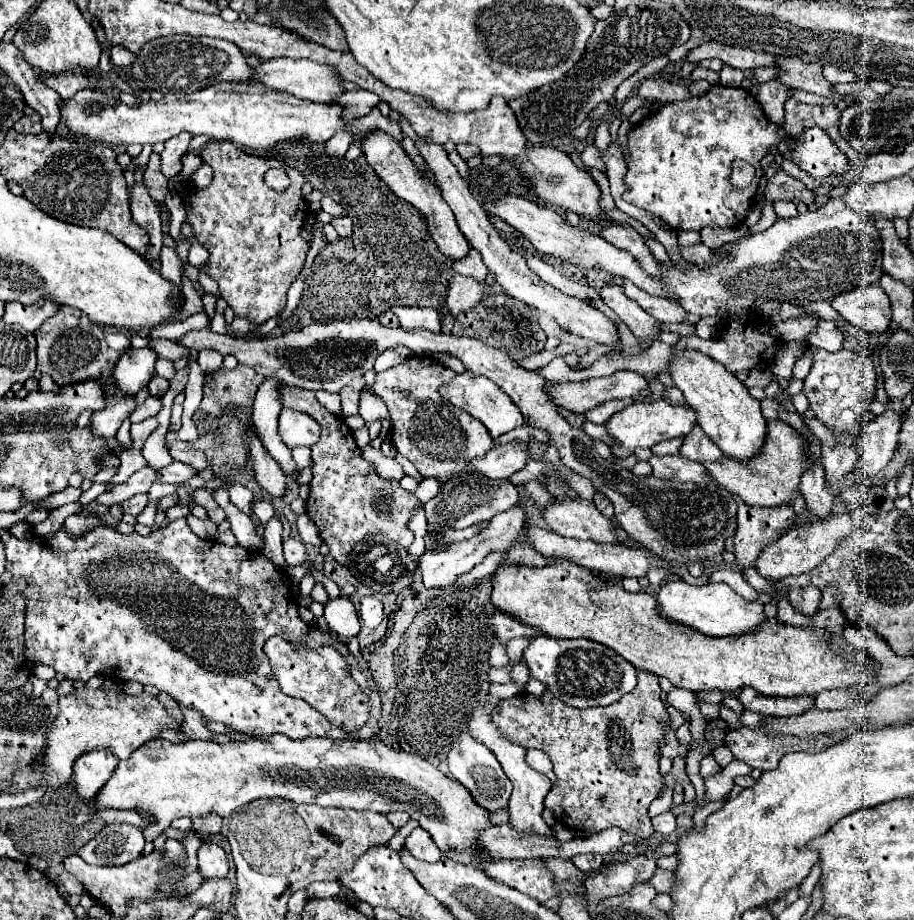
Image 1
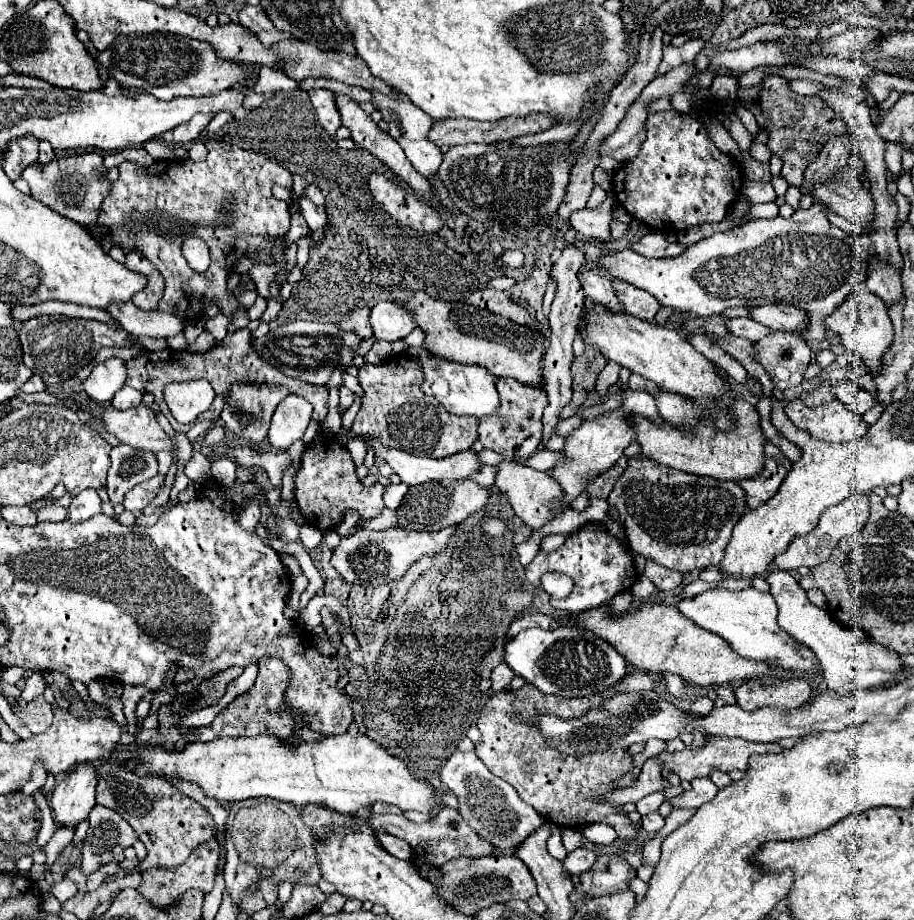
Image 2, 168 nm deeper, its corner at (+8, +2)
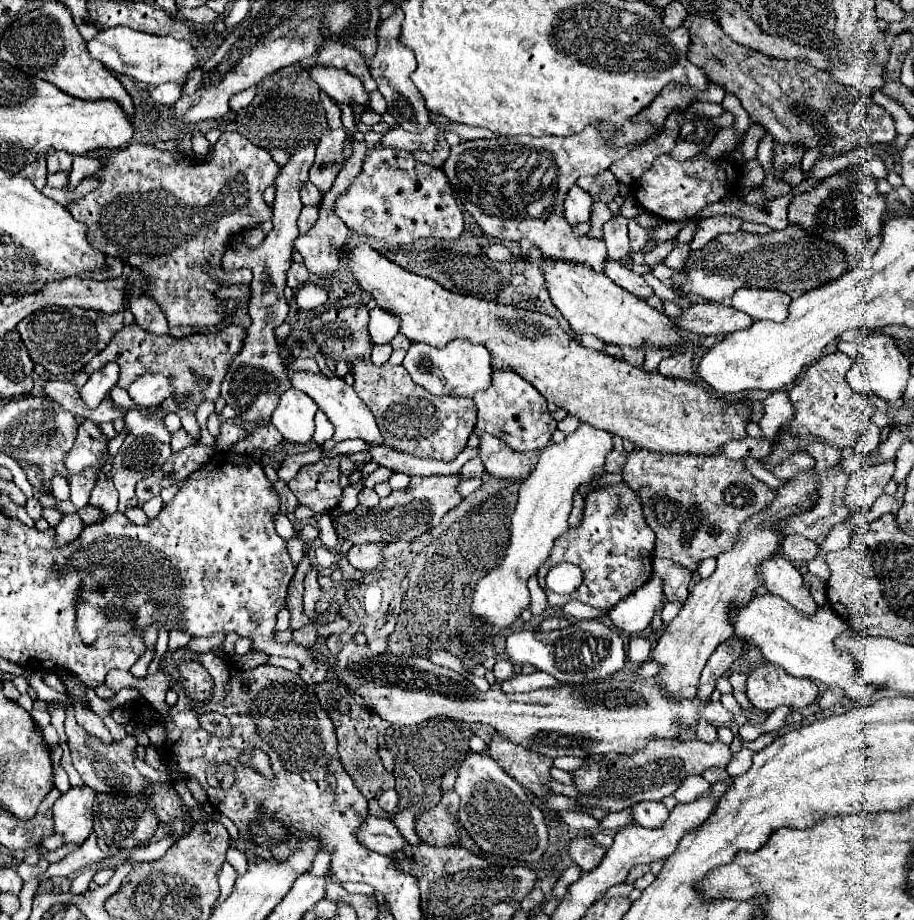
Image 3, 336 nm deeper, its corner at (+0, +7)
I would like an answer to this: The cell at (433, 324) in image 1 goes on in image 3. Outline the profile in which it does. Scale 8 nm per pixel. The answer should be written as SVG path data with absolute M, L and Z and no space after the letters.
M379 306L371 308L369 334L373 344L391 342L399 334L399 326L401 326L401 320L395 318L395 314L389 314L387 310L381 310Z

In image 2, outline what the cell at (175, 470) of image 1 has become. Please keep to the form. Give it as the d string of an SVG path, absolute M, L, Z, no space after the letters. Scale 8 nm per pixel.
M85 489L71 501L69 505L69 513L67 513L67 521L71 523L83 523L91 517L97 515L97 510L100 506L97 506L97 491L95 489Z

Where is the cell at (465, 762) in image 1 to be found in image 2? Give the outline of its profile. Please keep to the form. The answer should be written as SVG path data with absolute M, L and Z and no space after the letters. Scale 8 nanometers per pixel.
M455 751L441 771L441 781L455 793L459 801L459 815L475 833L481 835L481 839L487 839L499 855L513 855L519 843L523 843L531 831L545 823L545 819L531 805L519 799L515 787L495 777L475 753Z

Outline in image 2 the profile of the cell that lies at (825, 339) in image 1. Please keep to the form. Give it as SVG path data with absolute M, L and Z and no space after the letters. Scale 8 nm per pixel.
M783 303L751 305L749 317L775 331L795 331L807 327L807 313Z

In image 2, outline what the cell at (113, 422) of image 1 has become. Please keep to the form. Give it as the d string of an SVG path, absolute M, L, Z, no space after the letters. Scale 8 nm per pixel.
M121 387L119 393L115 393L115 397L111 399L111 405L117 409L129 409L129 407L137 407L141 403L143 393L133 389L133 387Z

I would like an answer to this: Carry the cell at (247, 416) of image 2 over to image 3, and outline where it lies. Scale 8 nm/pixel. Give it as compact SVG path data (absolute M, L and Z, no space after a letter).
M303 146L295 150L289 158L289 162L281 168L279 178L275 180L277 186L277 196L273 202L273 230L267 234L265 242L259 244L257 248L249 250L245 244L235 244L227 248L227 254L223 256L223 266L226 272L238 269L238 266L251 268L253 273L252 283L250 284L251 298L248 311L253 324L249 326L247 342L243 350L235 356L231 362L227 376L221 384L221 396L225 402L237 412L237 418L241 418L247 424L267 424L271 420L273 410L277 408L279 396L293 388L287 370L283 368L279 350L277 350L277 340L273 334L273 328L283 324L289 304L283 296L285 288L285 272L291 266L291 252L293 252L293 240L299 236L297 230L297 216L301 214L301 188L309 180L307 172L313 164L315 158L315 146Z

